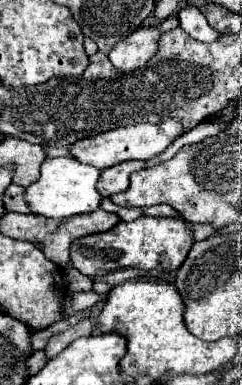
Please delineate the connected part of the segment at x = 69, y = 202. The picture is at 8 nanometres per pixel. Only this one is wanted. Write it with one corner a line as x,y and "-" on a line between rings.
61,156
61,158
47,158
41,166
41,178
27,188
27,200
33,214
49,216
49,218
69,218
75,214
87,214
95,212
101,204
101,194
97,190
99,182
99,168
93,168
91,164
85,164
73,156

